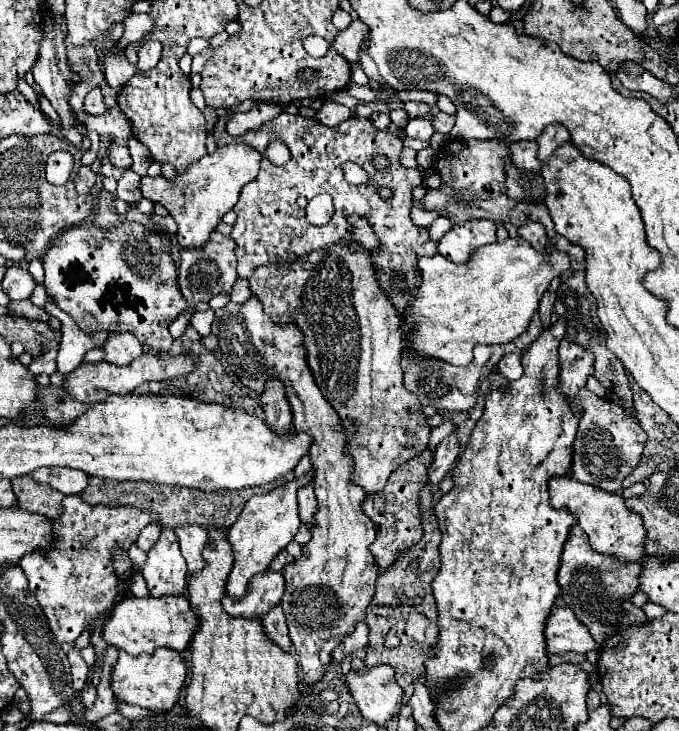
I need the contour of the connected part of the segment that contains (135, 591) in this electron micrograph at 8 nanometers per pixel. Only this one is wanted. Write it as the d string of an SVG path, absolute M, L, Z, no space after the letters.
M137 574L137 576L133 576L133 578L131 578L129 588L131 588L131 594L133 594L133 596L137 596L137 598L141 598L141 596L149 596L149 590L147 590L145 580L143 580L143 576L141 576L141 574Z

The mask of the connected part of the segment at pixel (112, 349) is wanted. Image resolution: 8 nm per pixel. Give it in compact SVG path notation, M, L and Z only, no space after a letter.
M111 332L103 350L105 350L107 362L117 364L117 366L125 366L143 354L143 344L133 334Z

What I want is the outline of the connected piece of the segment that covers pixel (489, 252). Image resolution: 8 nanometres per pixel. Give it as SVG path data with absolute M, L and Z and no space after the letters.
M509 238L503 244L481 246L465 266L457 266L441 254L417 258L421 286L405 310L405 324L409 328L405 350L419 358L467 366L473 362L473 348L477 344L505 344L515 340L527 330L549 282L569 268L565 254L553 250L553 246L547 246L547 250L549 254L537 254L523 238Z

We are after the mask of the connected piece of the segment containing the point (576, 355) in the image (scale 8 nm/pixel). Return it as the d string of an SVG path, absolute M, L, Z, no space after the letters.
M567 340L561 342L559 346L559 356L561 356L561 390L567 398L575 398L577 392L587 384L587 378L593 376L593 352L579 344L571 344Z

